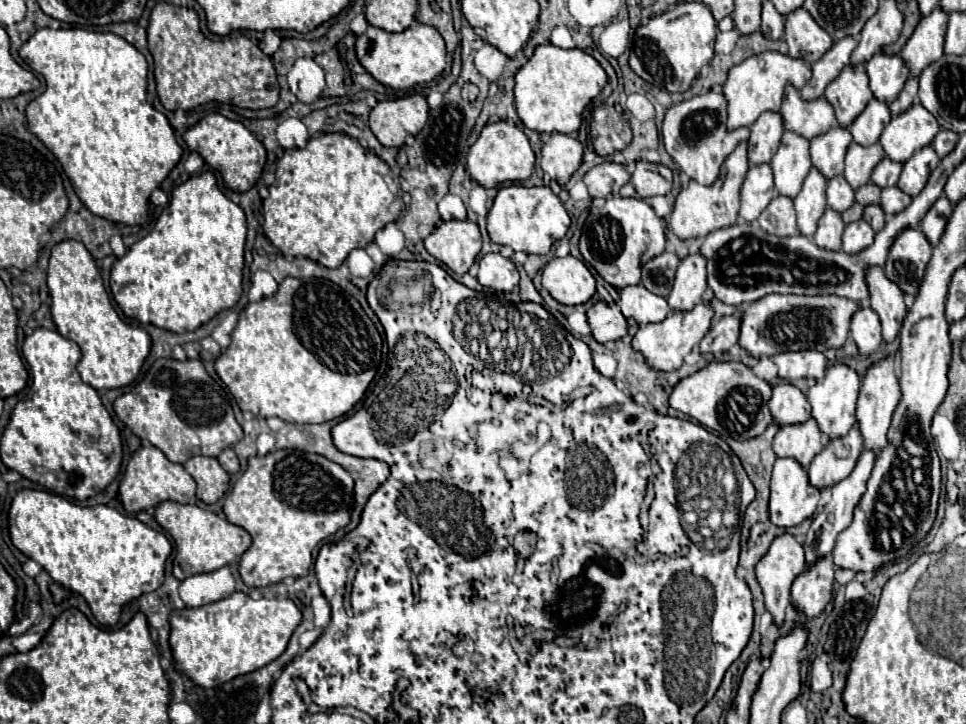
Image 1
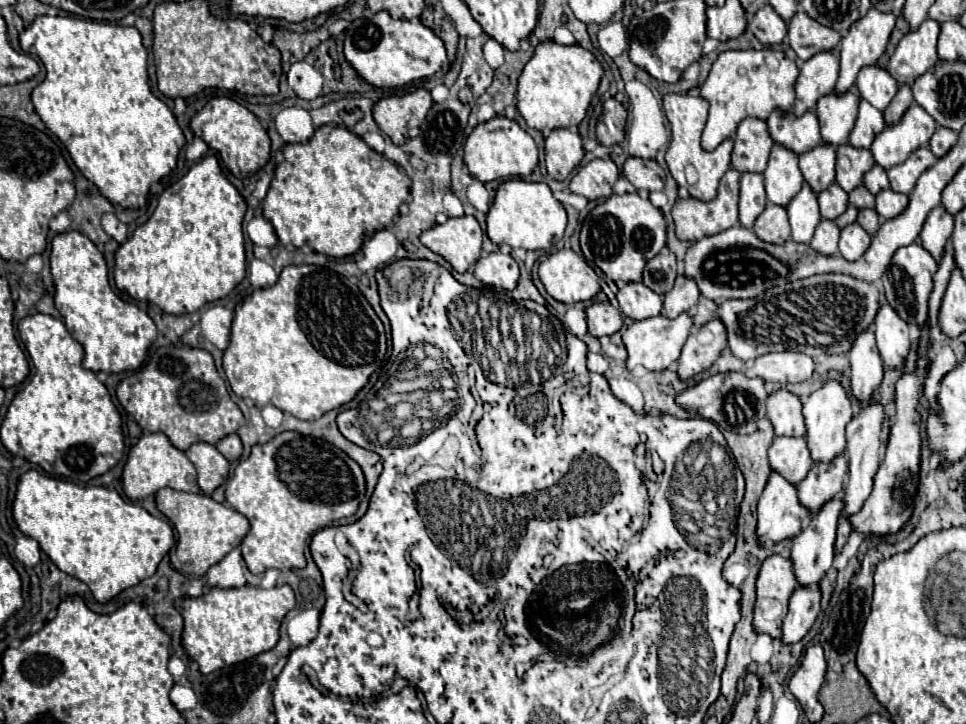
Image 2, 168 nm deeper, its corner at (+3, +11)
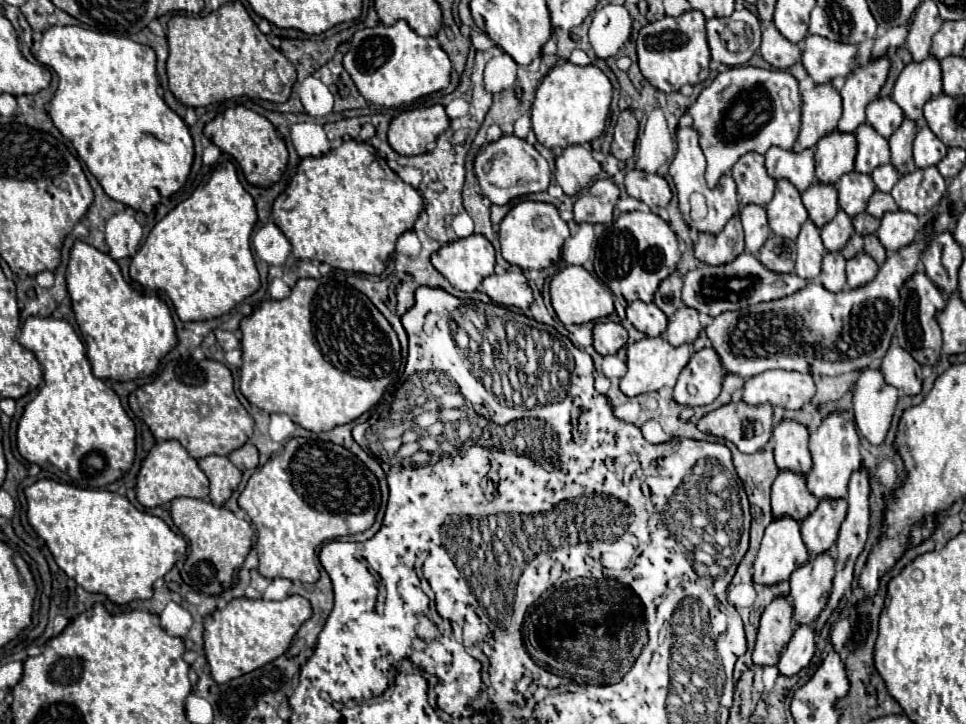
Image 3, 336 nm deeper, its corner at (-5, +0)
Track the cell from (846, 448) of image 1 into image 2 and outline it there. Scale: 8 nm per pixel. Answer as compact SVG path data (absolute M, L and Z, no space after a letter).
M843 456L835 458L829 464L815 464L807 478L799 484L797 494L799 502L807 506L809 512L817 512L827 504L831 498L843 492L843 482L847 476L847 460Z

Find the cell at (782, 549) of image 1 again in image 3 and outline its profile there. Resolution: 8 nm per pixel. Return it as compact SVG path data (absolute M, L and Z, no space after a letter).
M777 595L761 615L753 661L757 665L777 665L793 629L793 605L789 603L787 595Z

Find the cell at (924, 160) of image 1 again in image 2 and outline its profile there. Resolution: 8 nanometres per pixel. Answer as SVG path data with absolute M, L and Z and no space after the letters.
M917 148L915 152L911 152L911 156L903 164L897 164L891 170L887 170L891 190L901 192L901 194L911 194L917 178L927 168L931 168L935 162L937 162L937 158L931 154L929 148Z

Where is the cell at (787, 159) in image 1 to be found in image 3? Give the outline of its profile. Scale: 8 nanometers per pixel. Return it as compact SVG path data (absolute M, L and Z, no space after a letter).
M779 179L775 187L775 197L765 207L769 215L769 227L775 235L795 239L799 235L799 229L803 221L807 219L807 209L801 201L799 189L787 181Z

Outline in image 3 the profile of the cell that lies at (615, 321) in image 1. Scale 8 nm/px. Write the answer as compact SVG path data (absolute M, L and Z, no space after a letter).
M599 321L593 327L593 341L599 355L613 355L627 343L627 331L621 323Z

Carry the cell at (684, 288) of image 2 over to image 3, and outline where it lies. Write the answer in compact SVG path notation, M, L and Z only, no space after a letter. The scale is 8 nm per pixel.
M681 307L675 311L675 315L669 321L667 341L675 347L683 345L683 343L691 343L697 339L701 329L703 329L703 325L699 319L699 311L693 307Z

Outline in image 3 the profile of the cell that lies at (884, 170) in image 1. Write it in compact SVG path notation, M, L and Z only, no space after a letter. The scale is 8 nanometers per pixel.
M875 191L867 203L867 213L875 217L883 217L885 211L895 211L895 209L897 209L897 203L889 193L883 193L883 191Z

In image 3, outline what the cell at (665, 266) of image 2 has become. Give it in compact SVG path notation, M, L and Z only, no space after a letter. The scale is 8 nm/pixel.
M673 271L667 279L661 281L659 289L655 291L653 303L655 303L667 317L671 317L679 307L683 307L681 287L683 287L683 279L681 279L681 275L679 275L677 271Z

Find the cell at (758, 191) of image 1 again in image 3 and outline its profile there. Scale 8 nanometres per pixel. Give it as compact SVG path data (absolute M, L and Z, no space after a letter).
M743 205L741 207L741 223L745 231L745 251L757 255L757 251L763 247L763 243L769 239L769 219L763 205Z

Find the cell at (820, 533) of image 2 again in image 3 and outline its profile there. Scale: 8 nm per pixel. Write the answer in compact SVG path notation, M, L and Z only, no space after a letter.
M833 549L819 555L811 555L807 563L791 573L791 599L795 609L795 621L809 625L825 609L835 577Z

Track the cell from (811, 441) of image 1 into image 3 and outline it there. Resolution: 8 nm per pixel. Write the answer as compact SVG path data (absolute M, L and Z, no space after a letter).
M791 469L779 471L773 481L771 491L771 507L773 517L781 517L783 513L803 521L811 511L815 511L819 499L807 489L807 479L803 473L795 473Z

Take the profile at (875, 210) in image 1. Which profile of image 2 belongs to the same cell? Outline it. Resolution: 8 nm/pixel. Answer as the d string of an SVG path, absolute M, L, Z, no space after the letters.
M861 210L859 212L859 218L857 218L857 224L869 234L869 236L875 236L875 232L879 230L879 216L875 210Z

